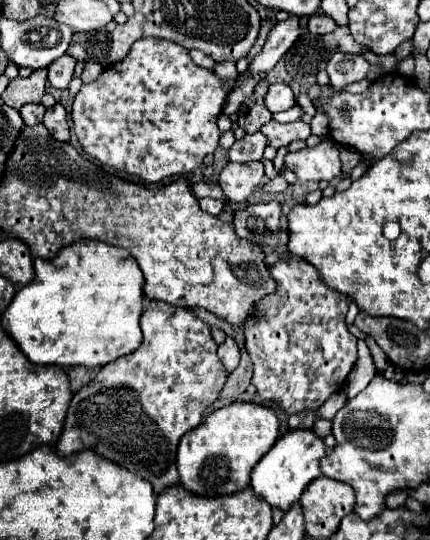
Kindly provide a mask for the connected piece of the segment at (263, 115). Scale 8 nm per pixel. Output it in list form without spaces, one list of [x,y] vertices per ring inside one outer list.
[[[266,78],[260,80],[258,86],[256,86],[256,90],[254,90],[254,94],[252,94],[252,98],[248,98],[242,104],[240,112],[238,112],[238,116],[240,116],[238,118],[238,126],[242,126],[246,130],[246,134],[258,132],[262,124],[266,124],[266,122],[272,120],[272,112],[268,112],[266,104],[264,104],[264,96],[268,92],[268,86],[270,84],[268,84]]]

